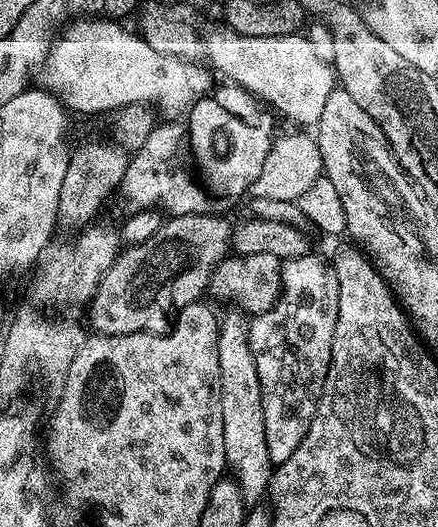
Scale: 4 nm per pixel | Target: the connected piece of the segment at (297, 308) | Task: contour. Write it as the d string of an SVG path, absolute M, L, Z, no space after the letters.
M308 252L299 258L287 258L282 264L282 294L278 303L268 312L253 315L248 322L248 344L252 360L256 360L256 376L260 376L260 392L264 406L264 436L268 440L271 463L288 460L300 440L308 432L316 416L318 401L332 361L332 340L338 315L338 285L336 272L329 261Z

